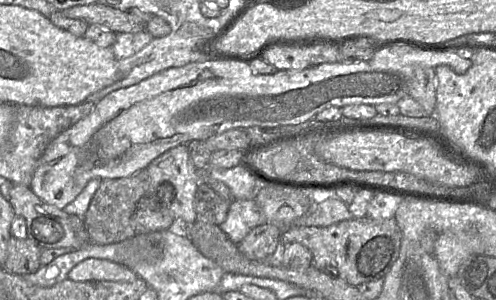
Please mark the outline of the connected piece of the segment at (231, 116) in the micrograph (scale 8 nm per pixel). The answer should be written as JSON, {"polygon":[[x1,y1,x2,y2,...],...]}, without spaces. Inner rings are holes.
{"polygon":[[399,46,389,48,377,48,372,57,367,60,344,62,342,60,334,63,323,63,317,66,306,68,304,70,277,70,274,74,258,74,254,72,250,64,234,61,234,60,209,60,188,63,181,67,170,68,159,72,135,85,127,88,118,89,106,95,103,99,94,104,92,112,85,118,79,120,74,125,60,133,53,139,43,155,39,159,34,175,30,184,30,189,35,195,44,203,51,205,58,210,70,204,84,189,87,183,92,179,120,179,130,177,137,172,145,169,157,157,165,153,171,148,181,144,188,144,192,140,203,140,222,134,232,129,249,128,252,126,261,127,276,127,283,125,296,125,308,120,314,119,315,116,329,107,342,108,346,105,352,104,369,104,377,105,382,103,397,104,403,97,409,95,413,74,417,68,436,68,440,65,447,65,451,67,456,73,463,74,471,67,471,55,468,50,459,49,456,51,416,51]]}

